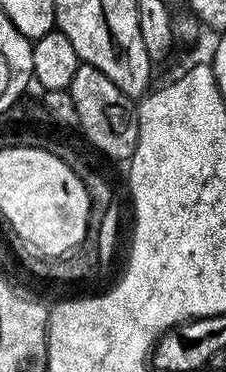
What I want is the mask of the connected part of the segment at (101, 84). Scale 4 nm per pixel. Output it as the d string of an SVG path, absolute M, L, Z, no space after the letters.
M81 63L67 90L74 98L74 110L78 110L78 128L79 131L84 131L85 138L102 155L109 156L112 160L121 160L121 162L131 160L138 142L138 118L136 117L137 105L130 97L122 94L122 90L118 90L118 86L114 86L114 82L110 82L110 78L106 78L106 74L102 74L102 70L85 63Z

